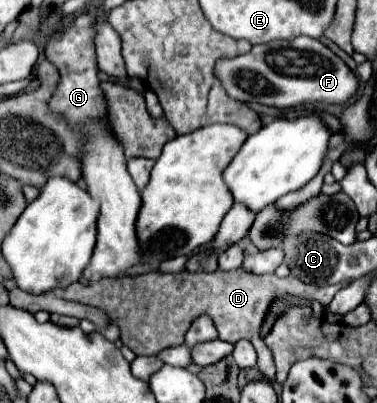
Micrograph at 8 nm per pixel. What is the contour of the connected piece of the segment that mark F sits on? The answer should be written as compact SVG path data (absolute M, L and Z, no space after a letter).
M296 37L292 41L270 41L254 45L248 53L234 59L220 59L214 67L226 93L236 101L256 101L272 107L296 105L336 105L348 101L356 89L358 79L346 63L334 55L326 45L310 37Z

